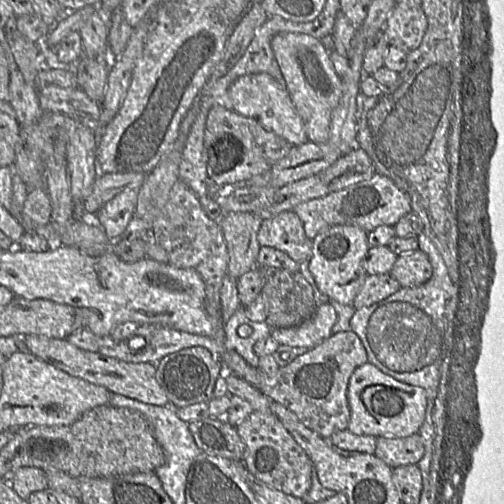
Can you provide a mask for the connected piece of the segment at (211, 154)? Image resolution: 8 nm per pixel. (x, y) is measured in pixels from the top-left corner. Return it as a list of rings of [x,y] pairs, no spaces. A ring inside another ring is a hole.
[[[218,105],[209,108],[204,130],[207,174],[217,186],[239,185],[249,178],[269,171],[288,155],[293,146],[285,139],[263,128],[257,121]]]

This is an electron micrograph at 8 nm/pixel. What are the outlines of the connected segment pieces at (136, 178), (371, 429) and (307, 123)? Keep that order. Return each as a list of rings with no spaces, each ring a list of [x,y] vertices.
[[[139,172],[99,175],[92,192],[83,203],[83,213],[96,213],[105,203],[127,190],[138,190],[147,174]]]
[[[366,363],[357,368],[348,384],[350,420],[347,430],[356,435],[404,438],[418,433],[426,414],[425,391],[384,374]]]
[[[291,32],[274,35],[271,48],[285,87],[302,118],[308,140],[317,144],[328,142],[332,112],[343,93],[343,81],[333,67],[330,52],[320,40],[306,34]]]

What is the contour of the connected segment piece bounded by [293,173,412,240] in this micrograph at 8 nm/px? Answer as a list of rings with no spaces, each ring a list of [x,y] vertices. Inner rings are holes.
[[[376,173],[372,178],[330,192],[328,195],[298,204],[293,212],[303,223],[305,234],[314,239],[320,232],[334,226],[357,226],[371,232],[379,226],[394,227],[399,220],[412,211],[408,196],[388,177]]]

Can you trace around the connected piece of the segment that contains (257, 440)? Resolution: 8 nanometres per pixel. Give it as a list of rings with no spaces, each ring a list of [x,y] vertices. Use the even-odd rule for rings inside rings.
[[[253,411],[235,427],[246,449],[241,463],[259,481],[285,494],[303,498],[312,484],[313,464],[281,421],[271,412]]]

